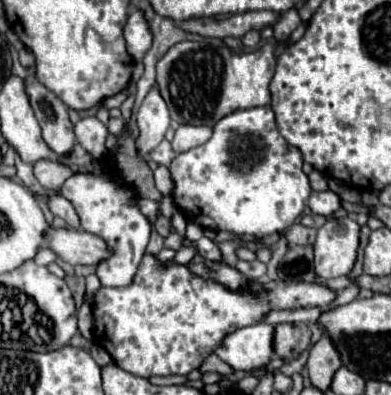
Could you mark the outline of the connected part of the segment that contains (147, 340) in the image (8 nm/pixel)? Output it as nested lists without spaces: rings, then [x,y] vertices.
[[[145,254],[139,270],[129,286],[121,288],[105,288],[101,286],[95,292],[93,298],[93,342],[109,352],[113,362],[123,368],[125,372],[141,378],[151,376],[171,376],[171,374],[183,374],[187,376],[191,370],[197,370],[201,362],[209,354],[217,350],[217,346],[223,342],[227,334],[231,334],[237,328],[251,326],[261,322],[271,310],[297,310],[297,308],[309,308],[309,306],[325,306],[329,304],[337,292],[331,292],[329,288],[323,288],[319,284],[311,282],[257,282],[251,280],[245,290],[225,290],[219,282],[213,282],[209,278],[201,278],[193,274],[187,266],[177,264],[173,260],[159,262],[157,256]]]

